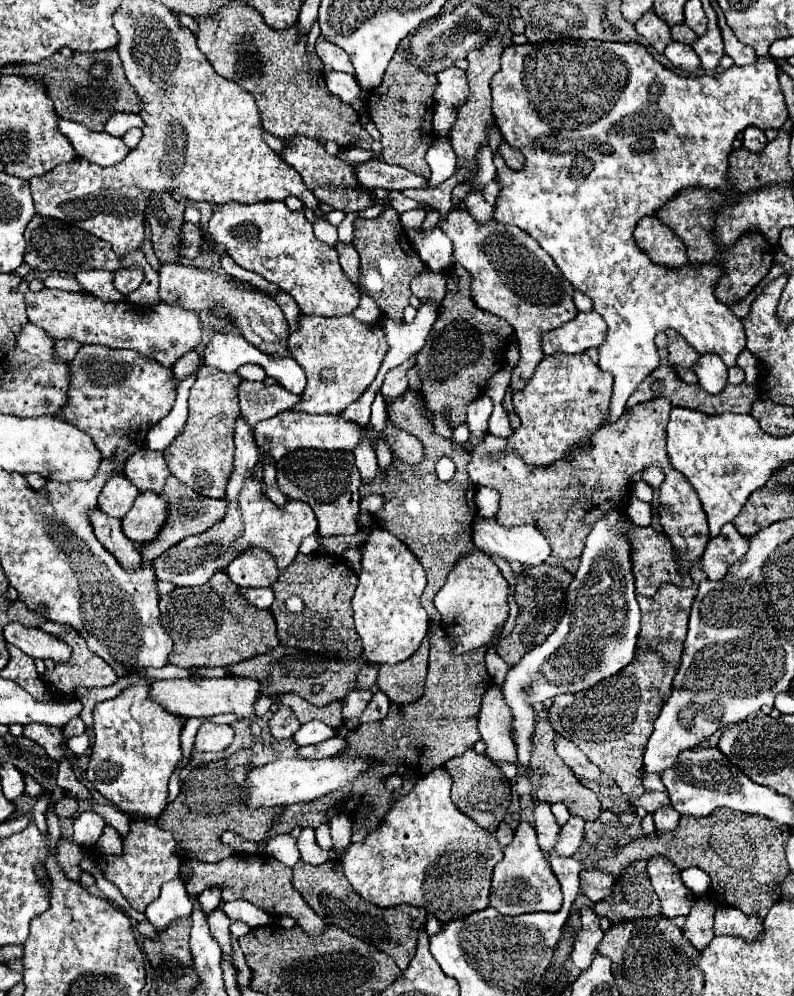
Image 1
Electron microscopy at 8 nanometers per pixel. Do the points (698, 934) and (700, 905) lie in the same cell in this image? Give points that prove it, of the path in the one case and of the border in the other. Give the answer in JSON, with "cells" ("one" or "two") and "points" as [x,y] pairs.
{"cells":"one","points":[[697,933]]}

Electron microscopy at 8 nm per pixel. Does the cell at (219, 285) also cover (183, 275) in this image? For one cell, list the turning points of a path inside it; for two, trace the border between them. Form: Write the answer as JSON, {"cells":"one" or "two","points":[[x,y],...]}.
{"cells":"one","points":[[209,281]]}

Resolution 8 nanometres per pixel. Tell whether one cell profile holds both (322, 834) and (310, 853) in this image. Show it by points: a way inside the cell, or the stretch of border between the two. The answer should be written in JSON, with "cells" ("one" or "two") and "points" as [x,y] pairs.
{"cells":"two","points":[[314,829],[317,846],[320,846],[320,849],[332,851]]}

